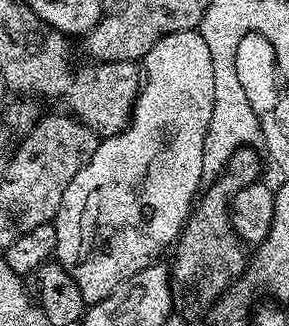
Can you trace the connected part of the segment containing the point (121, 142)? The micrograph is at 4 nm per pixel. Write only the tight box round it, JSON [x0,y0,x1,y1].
[53,29,213,304]

